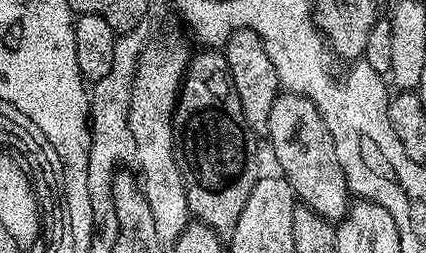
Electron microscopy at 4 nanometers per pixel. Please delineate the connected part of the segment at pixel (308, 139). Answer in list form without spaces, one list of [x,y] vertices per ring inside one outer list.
[[[280,93],[273,101],[273,109],[269,109],[265,135],[266,138],[271,138],[271,151],[275,154],[275,163],[280,167],[278,170],[282,178],[287,179],[291,188],[294,189],[298,202],[316,211],[323,219],[342,220],[349,206],[347,178],[341,169],[341,161],[337,161],[337,153],[333,149],[333,137],[329,137],[329,129],[313,103],[304,95]]]

